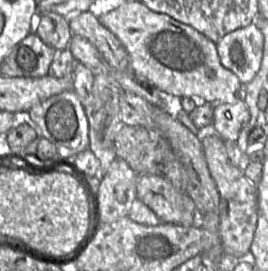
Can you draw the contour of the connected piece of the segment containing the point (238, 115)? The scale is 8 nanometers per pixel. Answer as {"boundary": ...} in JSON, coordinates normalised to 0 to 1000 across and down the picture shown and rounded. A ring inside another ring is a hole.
{"boundary":[[[899,362],[881,380],[799,384],[791,480],[836,520],[869,520],[892,506],[896,483],[925,454],[933,417],[910,369]]]}

